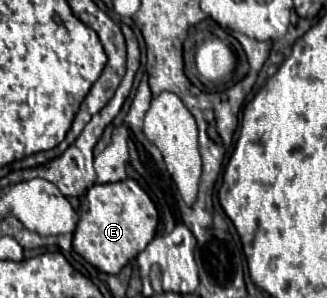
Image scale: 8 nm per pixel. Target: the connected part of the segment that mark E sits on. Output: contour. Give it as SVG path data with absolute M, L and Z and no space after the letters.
M128 178L115 184L93 184L81 204L73 248L101 272L119 274L153 240L158 223L157 208L137 181Z

